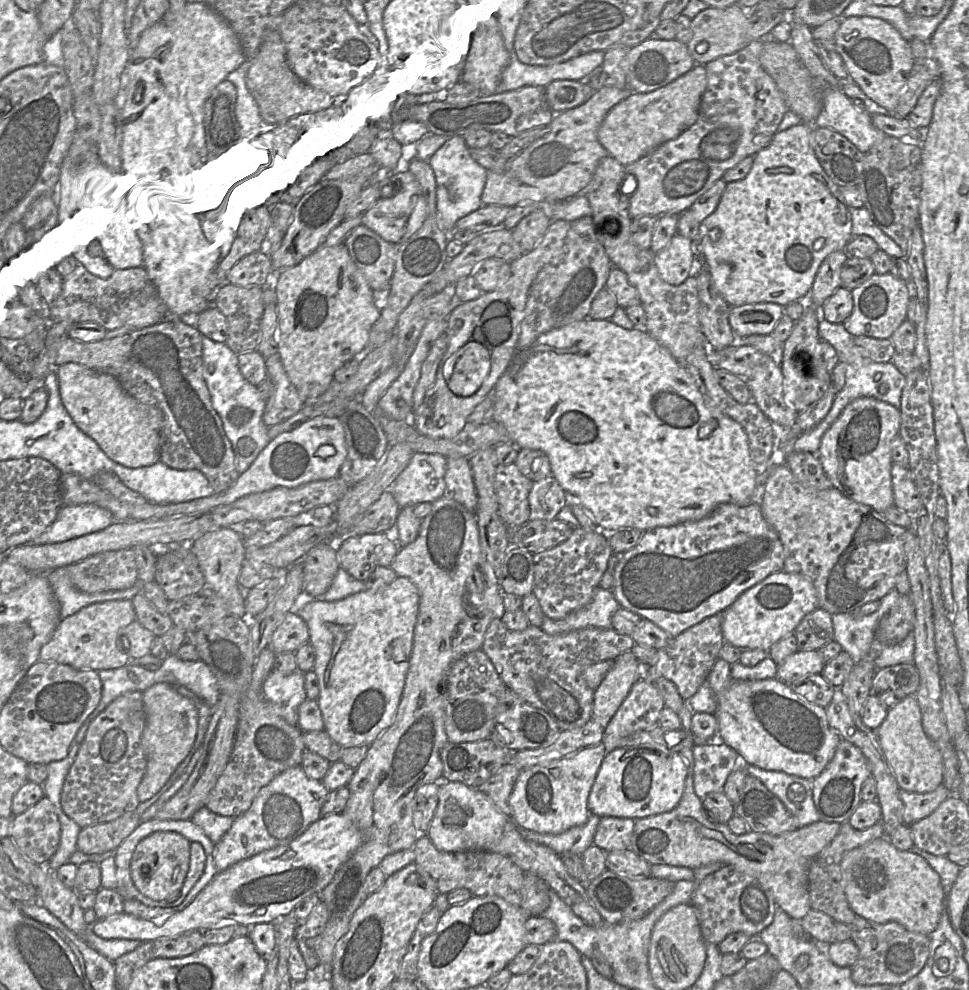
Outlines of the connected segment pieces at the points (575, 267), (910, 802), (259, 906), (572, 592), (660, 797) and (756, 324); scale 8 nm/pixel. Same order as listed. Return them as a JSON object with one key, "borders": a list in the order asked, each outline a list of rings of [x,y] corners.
{"borders":[[[[592,217],[570,222],[561,253],[543,267],[528,290],[517,349],[529,347],[546,332],[588,318],[592,302],[605,287],[613,267],[596,236]]],[[[943,785],[927,793],[907,792],[900,790],[903,803],[903,823],[907,826],[929,816],[952,793]]],[[[336,813],[323,816],[291,843],[258,853],[218,873],[188,906],[172,916],[145,919],[128,915],[122,911],[97,920],[93,924],[93,931],[106,939],[138,940],[145,943],[161,938],[176,938],[193,930],[204,931],[228,922],[237,922],[246,927],[277,922],[291,913],[296,905],[305,898],[313,894],[320,894],[332,881],[337,870],[361,846],[363,839],[362,832],[346,814]]],[[[574,527],[571,536],[554,548],[533,554],[534,586],[543,614],[550,619],[563,619],[591,602],[613,554],[608,534]]],[[[645,743],[639,746],[619,747],[607,753],[597,773],[588,798],[589,814],[598,817],[644,818],[674,809],[680,802],[687,777],[687,763],[680,753],[667,750],[657,743]]],[[[760,302],[731,307],[728,320],[736,337],[742,338],[772,333],[783,314],[783,306]]]]}

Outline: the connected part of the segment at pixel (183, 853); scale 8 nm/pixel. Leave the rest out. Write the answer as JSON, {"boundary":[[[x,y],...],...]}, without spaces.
{"boundary":[[[163,831],[141,840],[131,860],[131,877],[136,888],[152,900],[164,900],[179,890],[189,870],[190,844],[187,838],[178,833]]]}

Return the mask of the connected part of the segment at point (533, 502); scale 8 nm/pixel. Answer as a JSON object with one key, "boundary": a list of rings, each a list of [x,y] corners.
{"boundary":[[[548,476],[533,482],[528,500],[530,521],[552,520],[567,505],[567,493],[553,476]]]}

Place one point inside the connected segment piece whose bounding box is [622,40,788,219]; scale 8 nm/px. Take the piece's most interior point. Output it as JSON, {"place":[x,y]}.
{"place":[740,110]}

